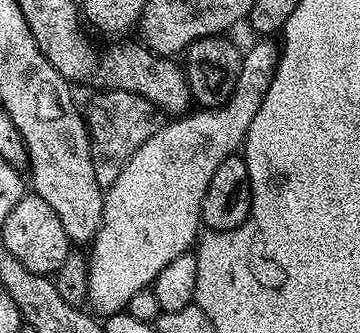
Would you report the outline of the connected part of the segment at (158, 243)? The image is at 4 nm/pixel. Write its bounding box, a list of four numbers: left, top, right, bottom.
[88,40,277,315]

